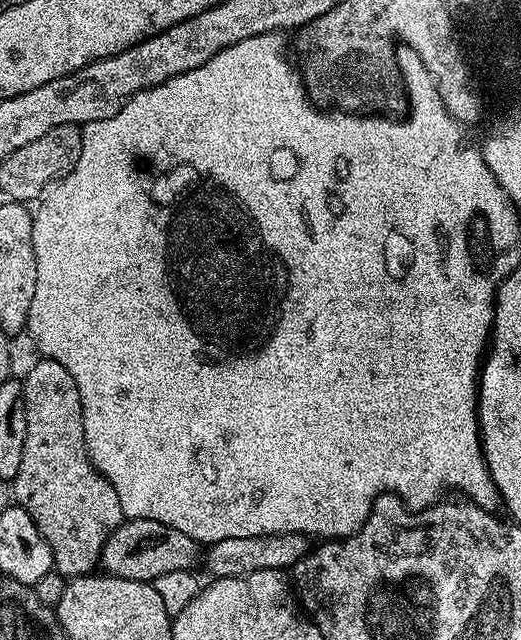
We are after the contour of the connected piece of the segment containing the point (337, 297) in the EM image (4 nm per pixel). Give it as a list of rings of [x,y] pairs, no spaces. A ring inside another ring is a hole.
[[[278,31],[278,32],[276,32],[276,33],[264,33],[264,34],[263,34],[263,35],[255,35],[255,36],[254,36],[254,37],[252,37],[252,38],[251,38],[251,39],[243,39],[243,43],[235,43],[235,47],[227,47],[227,48],[226,48],[226,49],[224,49],[224,50],[223,50],[223,51],[219,51],[219,55],[211,55],[211,59],[207,59],[207,63],[203,63],[203,65],[202,65],[202,66],[201,66],[201,67],[195,67],[195,69],[194,69],[194,70],[193,70],[193,71],[183,71],[183,73],[182,73],[182,74],[181,74],[181,75],[175,75],[175,77],[174,77],[174,78],[173,78],[173,79],[167,79],[167,81],[166,81],[166,82],[165,82],[165,83],[159,83],[159,84],[158,84],[158,85],[157,85],[157,86],[155,86],[155,88],[154,88],[154,89],[148,89],[148,90],[147,90],[147,91],[143,91],[143,92],[142,92],[142,93],[140,93],[140,94],[139,94],[139,95],[135,95],[135,96],[134,96],[134,97],[132,97],[132,99],[130,99],[130,100],[129,100],[129,101],[128,101],[128,102],[127,102],[127,103],[126,103],[126,104],[125,104],[125,105],[124,105],[124,107],[123,107],[123,108],[121,108],[121,109],[120,109],[120,111],[119,111],[119,112],[118,112],[118,113],[116,113],[116,114],[115,114],[115,115],[111,115],[111,119],[99,119],[99,120],[98,120],[98,121],[92,121],[92,122],[91,122],[91,123],[87,123],[87,124],[86,124],[86,125],[82,125],[82,126],[80,126],[80,130],[81,130],[81,150],[80,150],[80,151],[79,151],[79,163],[78,163],[78,164],[77,164],[77,166],[76,166],[76,167],[74,167],[74,168],[73,168],[73,170],[71,170],[71,172],[69,172],[69,174],[68,174],[68,175],[67,175],[67,176],[66,176],[66,177],[64,177],[64,179],[62,179],[62,181],[59,181],[59,182],[57,182],[57,184],[56,184],[56,185],[54,185],[54,186],[52,186],[52,188],[50,188],[50,189],[49,189],[49,190],[48,190],[48,192],[46,192],[46,193],[45,193],[45,194],[44,194],[44,196],[42,196],[42,197],[41,197],[41,198],[40,198],[40,201],[39,201],[39,204],[38,204],[38,205],[37,205],[37,206],[36,206],[36,208],[37,208],[37,207],[38,207],[38,209],[35,209],[35,212],[34,212],[34,213],[33,213],[33,246],[34,246],[34,247],[35,247],[35,267],[36,267],[36,268],[37,268],[37,274],[36,274],[36,275],[35,275],[35,299],[31,299],[31,311],[30,311],[30,312],[29,312],[29,323],[28,323],[28,326],[27,326],[27,333],[30,333],[30,335],[31,335],[31,336],[33,336],[33,341],[34,341],[34,343],[35,343],[35,344],[37,344],[37,349],[38,349],[38,351],[39,351],[39,352],[41,352],[41,353],[38,353],[38,354],[40,354],[40,356],[41,356],[41,357],[42,357],[42,358],[45,358],[45,359],[48,359],[48,360],[51,360],[51,361],[54,361],[54,362],[55,362],[55,363],[63,363],[63,367],[67,367],[67,371],[71,371],[71,379],[75,379],[75,387],[79,387],[79,399],[80,399],[80,400],[81,400],[81,418],[82,418],[82,419],[83,419],[83,435],[84,435],[84,436],[85,436],[85,450],[87,450],[87,451],[88,451],[88,452],[89,452],[89,459],[90,459],[90,461],[92,461],[92,462],[93,462],[93,468],[94,468],[94,469],[96,469],[96,470],[97,470],[97,472],[99,472],[99,473],[102,473],[102,474],[103,474],[103,475],[104,475],[104,477],[105,477],[105,478],[106,478],[106,479],[108,479],[108,480],[109,480],[109,482],[110,482],[110,483],[111,483],[111,487],[115,487],[115,495],[119,495],[119,507],[120,507],[120,508],[121,508],[121,511],[122,511],[122,514],[124,514],[124,516],[125,516],[125,517],[126,517],[126,518],[130,518],[130,517],[138,517],[138,518],[139,518],[139,519],[155,519],[155,520],[156,520],[156,521],[158,521],[158,522],[159,522],[159,523],[167,523],[167,527],[175,527],[175,531],[183,531],[183,535],[191,535],[191,539],[195,539],[195,540],[196,540],[196,541],[197,541],[197,542],[198,542],[198,543],[212,543],[212,542],[214,542],[214,541],[222,541],[222,540],[223,540],[223,539],[247,539],[247,538],[248,538],[248,537],[258,537],[258,536],[259,536],[259,535],[279,535],[279,534],[280,534],[280,533],[304,533],[304,534],[305,534],[305,536],[306,536],[306,537],[308,537],[308,538],[310,538],[310,539],[316,539],[316,537],[321,537],[321,538],[317,538],[317,539],[340,539],[340,538],[342,538],[342,537],[349,537],[349,536],[350,536],[350,535],[352,535],[352,533],[354,533],[354,532],[355,532],[355,531],[359,531],[359,527],[363,527],[363,523],[364,523],[364,522],[365,522],[365,521],[366,521],[366,519],[368,519],[368,517],[369,517],[369,514],[370,514],[370,513],[372,513],[372,512],[373,512],[373,504],[374,504],[374,503],[375,503],[375,499],[376,499],[376,498],[377,498],[377,497],[381,497],[381,496],[383,496],[383,494],[384,494],[384,493],[393,493],[393,494],[394,494],[394,495],[396,495],[396,497],[399,497],[399,498],[401,498],[401,501],[402,501],[402,502],[403,502],[403,504],[405,504],[405,505],[408,505],[408,506],[409,506],[409,508],[410,508],[410,509],[412,509],[412,510],[414,510],[414,511],[416,511],[416,510],[418,510],[418,509],[426,509],[426,507],[428,507],[428,505],[436,505],[436,504],[437,504],[437,502],[438,502],[438,501],[440,501],[440,500],[442,500],[442,497],[443,497],[443,494],[444,494],[444,493],[441,493],[441,492],[443,492],[443,491],[444,491],[444,489],[462,489],[462,491],[463,491],[463,492],[465,492],[465,493],[462,493],[462,494],[464,494],[464,496],[465,496],[465,497],[466,497],[466,498],[468,498],[468,500],[470,500],[470,501],[473,501],[473,502],[474,502],[474,503],[476,503],[476,504],[477,504],[477,505],[478,505],[478,506],[479,506],[479,507],[480,507],[480,508],[481,508],[481,509],[487,509],[487,510],[490,510],[490,511],[497,511],[497,510],[500,510],[500,509],[501,509],[501,508],[502,508],[502,505],[503,505],[503,502],[502,502],[502,500],[501,500],[501,492],[499,492],[499,490],[498,490],[498,489],[497,489],[497,488],[496,488],[496,487],[495,487],[495,483],[494,483],[494,482],[493,482],[493,476],[492,476],[492,475],[491,475],[491,471],[490,471],[490,470],[489,470],[489,465],[488,465],[488,463],[487,463],[487,462],[485,462],[485,452],[483,452],[483,451],[482,451],[482,450],[481,450],[481,426],[480,426],[480,424],[479,424],[479,418],[478,418],[478,415],[477,415],[477,394],[478,394],[478,392],[479,392],[479,370],[480,370],[480,368],[481,368],[481,366],[482,366],[482,364],[483,364],[483,354],[484,354],[484,353],[485,353],[485,352],[486,352],[486,349],[487,349],[487,342],[488,342],[488,341],[489,341],[489,340],[490,340],[490,337],[491,337],[491,334],[492,334],[492,331],[493,331],[493,303],[494,303],[494,300],[495,300],[495,297],[494,297],[494,294],[493,294],[493,293],[492,293],[492,292],[486,292],[486,291],[485,291],[485,290],[484,290],[484,289],[483,289],[483,286],[482,286],[482,285],[481,285],[481,283],[480,283],[480,278],[477,278],[477,273],[473,273],[473,269],[472,269],[472,268],[470,268],[470,263],[469,263],[469,259],[470,259],[470,257],[467,257],[467,256],[466,256],[466,254],[465,254],[465,242],[467,242],[467,240],[468,240],[468,239],[469,239],[469,230],[470,230],[470,228],[471,228],[471,226],[472,226],[472,225],[473,225],[473,224],[474,224],[474,221],[473,221],[473,219],[474,219],[474,220],[475,220],[475,219],[481,219],[481,218],[482,218],[482,216],[483,216],[483,211],[481,211],[481,209],[479,209],[479,205],[481,205],[481,203],[479,203],[479,201],[477,201],[477,197],[479,197],[479,195],[475,195],[475,193],[473,193],[473,191],[471,191],[471,195],[469,195],[469,189],[467,189],[467,185],[465,185],[465,181],[469,181],[469,173],[461,173],[461,165],[481,165],[481,164],[482,164],[482,163],[483,163],[483,162],[484,162],[484,161],[485,161],[485,160],[484,160],[484,159],[483,159],[483,155],[482,155],[482,154],[481,154],[481,150],[480,150],[480,148],[478,148],[478,146],[477,146],[477,145],[476,145],[476,144],[474,144],[474,145],[468,145],[468,143],[467,143],[467,142],[465,142],[465,137],[464,137],[464,135],[463,135],[463,134],[461,134],[461,129],[462,129],[462,126],[461,126],[461,125],[460,125],[460,124],[459,124],[459,122],[458,122],[458,121],[456,121],[456,119],[454,119],[454,117],[453,117],[453,116],[451,116],[451,115],[450,115],[450,113],[449,113],[449,112],[448,112],[448,111],[447,111],[447,107],[446,107],[446,106],[445,106],[445,104],[444,104],[444,103],[443,103],[443,99],[442,99],[442,98],[441,98],[441,96],[440,96],[440,95],[439,95],[439,91],[438,91],[438,90],[437,90],[437,81],[436,81],[436,79],[434,79],[434,77],[433,77],[433,76],[432,76],[432,75],[431,75],[431,71],[427,71],[427,67],[426,67],[426,66],[425,66],[425,64],[424,64],[424,63],[423,63],[423,59],[419,59],[419,55],[418,55],[418,54],[417,54],[417,53],[416,53],[416,51],[414,51],[414,49],[407,49],[407,48],[404,48],[404,47],[401,47],[401,48],[398,48],[398,49],[397,49],[397,50],[396,50],[396,54],[397,54],[397,71],[398,71],[398,74],[399,74],[399,77],[400,77],[400,80],[401,80],[401,81],[402,81],[402,82],[403,82],[403,89],[404,89],[404,92],[405,92],[405,93],[406,93],[406,94],[407,94],[407,101],[408,101],[408,104],[409,104],[409,101],[410,101],[410,103],[411,103],[411,104],[413,104],[413,106],[411,106],[411,107],[410,107],[410,109],[409,109],[409,117],[405,117],[405,118],[403,118],[403,119],[402,119],[402,121],[392,121],[392,119],[391,119],[391,118],[389,118],[389,117],[392,117],[392,116],[389,116],[389,115],[362,115],[362,114],[360,114],[360,113],[346,113],[346,112],[344,112],[344,111],[326,111],[326,110],[325,110],[325,109],[324,109],[324,108],[321,108],[321,107],[318,107],[318,106],[317,106],[317,105],[316,105],[316,104],[314,104],[314,102],[313,102],[313,101],[312,101],[312,100],[311,100],[311,98],[310,98],[310,96],[309,96],[309,94],[308,94],[308,92],[307,92],[307,90],[306,90],[306,87],[305,87],[305,83],[304,83],[304,80],[303,80],[303,77],[302,77],[302,74],[301,74],[301,73],[300,73],[300,72],[298,72],[298,70],[297,70],[297,73],[296,73],[296,71],[295,71],[295,70],[293,70],[293,65],[292,65],[292,63],[291,63],[291,62],[289,62],[289,57],[288,57],[288,55],[287,55],[287,54],[285,54],[285,37],[286,37],[286,34],[285,34],[285,33],[284,33],[284,32],[281,32],[281,31]]]

